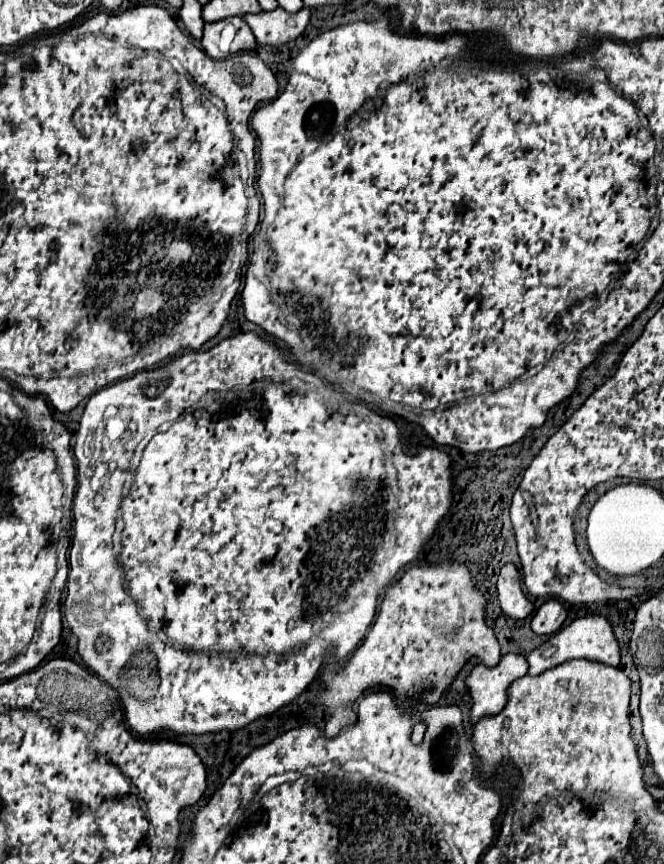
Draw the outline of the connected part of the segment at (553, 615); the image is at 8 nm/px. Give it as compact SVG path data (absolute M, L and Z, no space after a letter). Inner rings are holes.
M547 600L535 614L531 620L531 628L535 634L555 634L563 622L567 618L567 610L563 608L563 604L559 600Z

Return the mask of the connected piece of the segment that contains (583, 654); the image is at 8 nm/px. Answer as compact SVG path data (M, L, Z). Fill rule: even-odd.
M583 616L583 618L575 618L569 626L561 628L555 636L551 636L547 642L543 642L539 648L535 648L529 656L529 674L537 676L541 672L545 672L545 668L553 668L557 664L563 664L571 658L587 658L587 660L597 660L609 666L619 666L619 644L615 640L615 634L611 630L611 624L607 618L603 616ZM545 646L557 646L557 652L551 658L541 658L541 652L545 650Z

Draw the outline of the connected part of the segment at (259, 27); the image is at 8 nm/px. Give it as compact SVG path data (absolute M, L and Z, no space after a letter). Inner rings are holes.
M281 6L271 12L257 12L243 16L259 44L281 46L289 40L295 40L305 26L309 24L309 8L301 8L295 14L285 12Z

